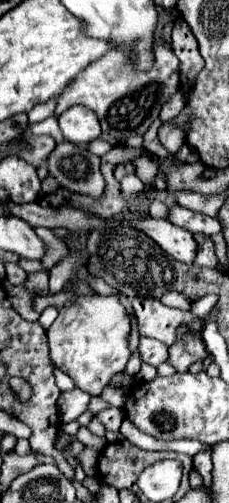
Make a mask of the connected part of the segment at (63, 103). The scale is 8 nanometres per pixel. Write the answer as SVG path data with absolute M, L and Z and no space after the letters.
M156 41L154 45L156 45L154 47L156 61L154 67L146 73L132 69L130 65L132 55L124 49L110 49L104 57L92 61L92 65L88 65L82 73L78 73L78 77L74 77L70 85L58 95L58 105L54 115L60 117L66 109L74 105L84 105L96 113L102 131L114 137L116 141L124 143L124 139L132 137L134 133L144 135L152 125L152 121L158 117L160 105L168 101L180 85L178 57L174 55L172 47L164 41Z

